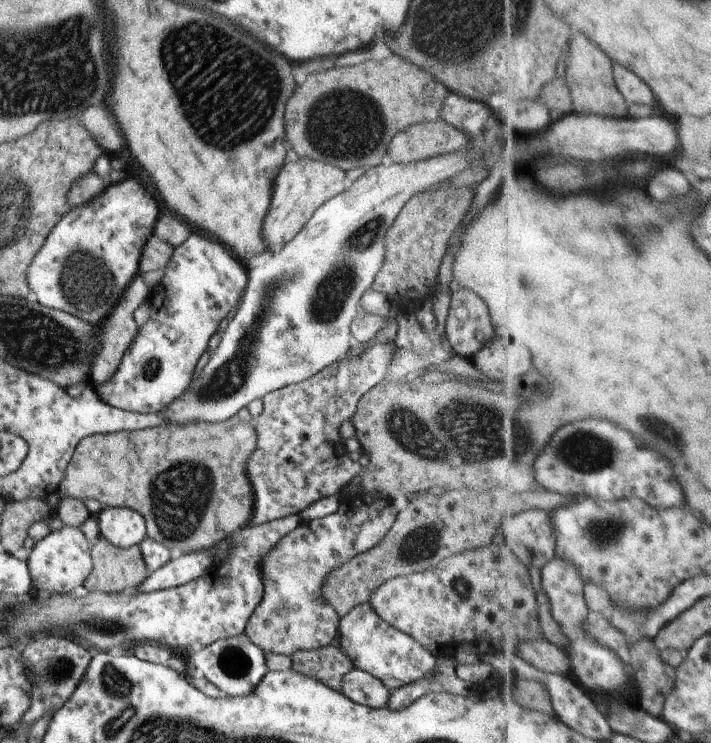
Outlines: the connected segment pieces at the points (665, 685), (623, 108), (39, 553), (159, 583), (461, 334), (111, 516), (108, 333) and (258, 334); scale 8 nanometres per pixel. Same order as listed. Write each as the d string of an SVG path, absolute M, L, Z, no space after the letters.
M655 641L631 646L630 664L640 686L640 706L655 717L663 717L666 701L677 683L677 669L660 655Z
M580 34L571 44L566 63L566 82L572 90L574 112L582 114L602 114L602 116L628 116L628 100L620 92L614 72L614 60L586 34Z
M69 526L52 531L42 540L35 541L27 561L34 591L59 595L68 595L81 591L84 581L93 568L91 546L92 544L86 539L80 527Z
M211 550L190 552L168 561L160 570L149 573L136 590L156 592L156 590L166 590L196 580L198 576L204 576L209 568L214 566L214 558L211 554Z
M466 288L451 294L445 333L454 354L472 360L495 336L488 306Z
M103 508L96 518L100 536L118 548L139 545L147 537L144 518L134 509Z
M137 276L132 279L127 288L123 291L117 304L112 308L112 312L102 320L102 326L100 326L100 352L96 352L96 360L90 368L90 379L92 383L106 385L112 376L116 372L116 368L120 366L120 360L124 358L128 350L128 346L132 344L136 332L138 332L138 326L134 322L134 312L141 304L150 303L151 296L159 289L158 286L151 288L146 286L146 282L142 282L142 276Z
M456 151L411 163L380 164L369 168L344 192L319 206L304 228L288 244L284 244L284 248L274 252L270 260L247 267L248 284L240 298L236 316L230 316L228 327L220 334L220 344L211 352L204 370L190 381L188 390L178 400L162 411L166 423L184 426L192 422L216 424L228 420L252 401L264 398L272 391L304 382L342 360L356 346L351 324L360 315L360 298L370 290L374 276L384 264L384 236L388 235L396 216L415 194L441 186L470 164L469 154Z

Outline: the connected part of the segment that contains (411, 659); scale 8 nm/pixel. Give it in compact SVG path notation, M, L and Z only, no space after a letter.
M369 603L355 606L346 616L340 617L337 632L336 642L352 660L353 666L377 677L390 694L406 684L438 674L436 656L406 632L384 622Z

